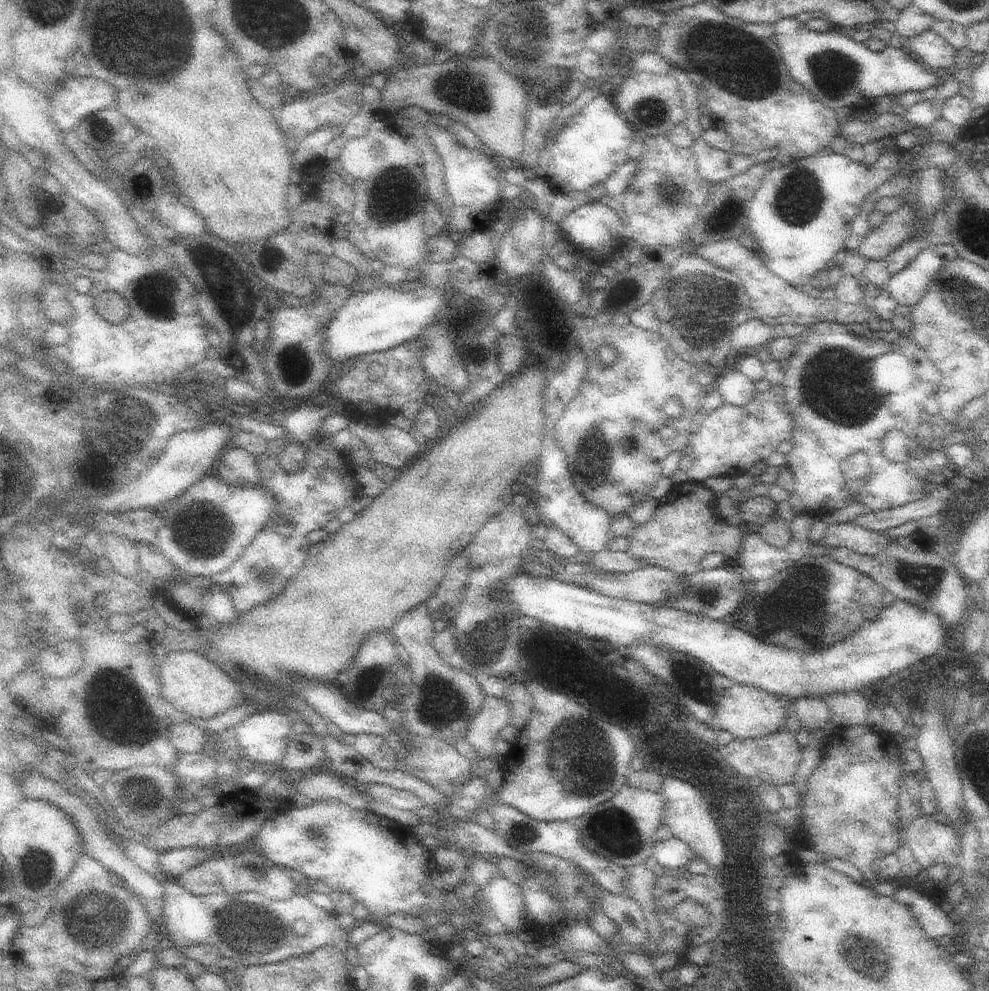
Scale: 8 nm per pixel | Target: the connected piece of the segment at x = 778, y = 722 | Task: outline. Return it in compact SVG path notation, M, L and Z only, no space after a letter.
M731 682L724 690L724 694L720 696L720 702L716 704L714 718L720 722L721 734L726 735L727 738L762 738L788 729L786 702L788 701L784 700L782 696L774 696L762 688Z

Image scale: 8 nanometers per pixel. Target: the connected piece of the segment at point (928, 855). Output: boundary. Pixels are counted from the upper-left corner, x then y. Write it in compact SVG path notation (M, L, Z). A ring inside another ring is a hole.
M920 815L903 827L903 841L908 843L923 869L938 862L946 862L949 870L958 865L961 851L958 830L938 823L932 815Z

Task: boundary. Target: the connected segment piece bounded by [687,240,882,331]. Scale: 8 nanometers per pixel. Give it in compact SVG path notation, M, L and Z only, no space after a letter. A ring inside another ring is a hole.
M720 240L716 244L708 244L708 246L700 246L698 250L688 248L687 255L696 255L700 258L710 260L716 266L722 266L730 272L734 272L740 277L746 292L752 300L752 310L754 318L760 319L764 324L777 325L784 323L794 323L804 328L812 328L822 321L854 324L864 324L872 331L878 331L882 324L882 319L870 301L860 304L846 304L838 300L838 298L823 299L820 297L808 296L804 291L794 288L788 284L783 278L774 274L761 257L761 253L756 250L749 250L742 246L738 240Z

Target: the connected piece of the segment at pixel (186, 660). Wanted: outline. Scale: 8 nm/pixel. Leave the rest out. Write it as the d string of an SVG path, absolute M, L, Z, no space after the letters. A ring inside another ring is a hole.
M169 651L161 666L162 694L178 711L192 717L213 718L227 710L237 708L248 702L244 688L234 682L218 664L194 651Z

